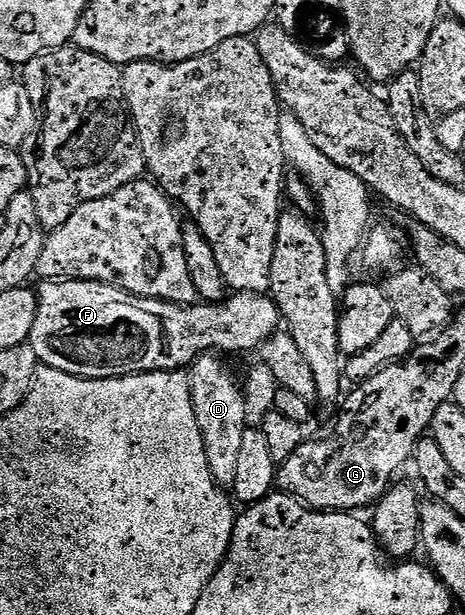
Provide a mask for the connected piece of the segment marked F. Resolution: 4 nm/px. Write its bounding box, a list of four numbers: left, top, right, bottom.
[30,279,159,379]

